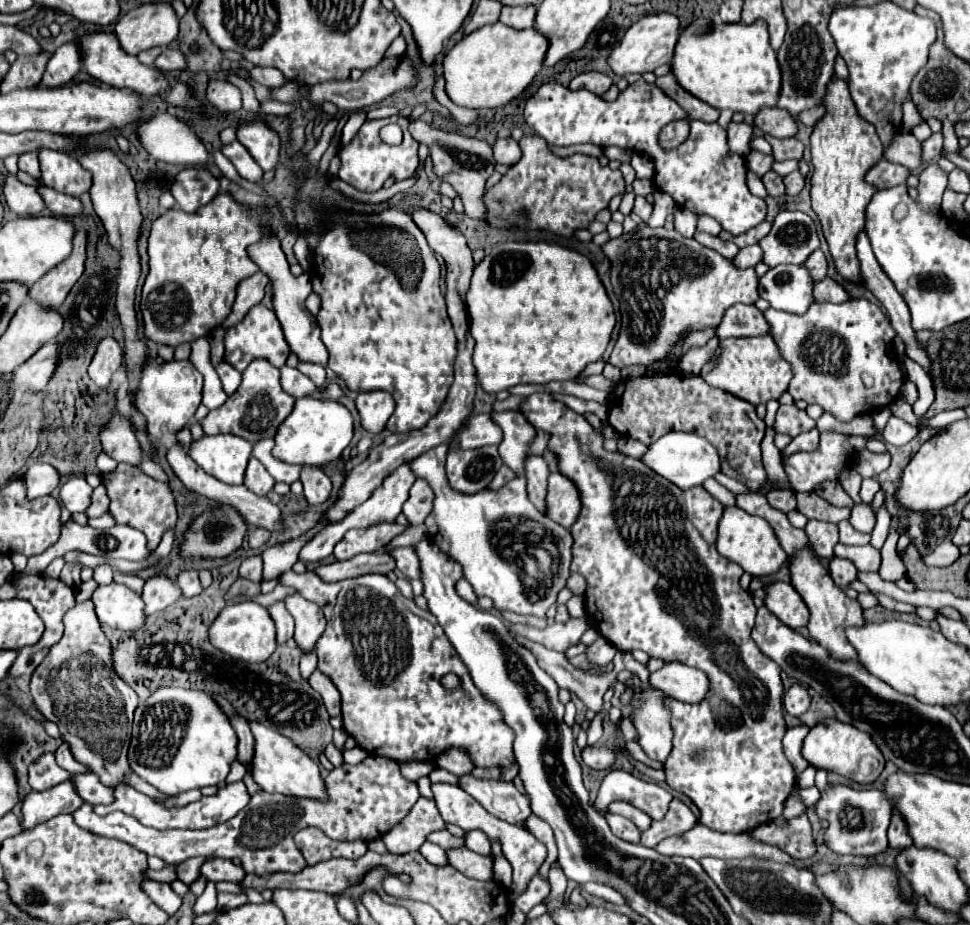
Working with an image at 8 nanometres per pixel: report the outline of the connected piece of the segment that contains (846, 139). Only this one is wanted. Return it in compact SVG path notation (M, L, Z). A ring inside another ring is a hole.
M836 76L828 84L828 94L822 100L826 108L826 116L814 126L812 132L812 210L816 212L824 238L828 242L830 256L834 260L836 272L858 286L864 286L864 278L860 274L860 262L856 256L856 238L864 230L864 210L878 192L878 188L870 186L864 178L870 168L876 166L880 156L884 154L884 146L876 134L874 124L866 122L858 116L856 106L850 98L848 84L838 80Z

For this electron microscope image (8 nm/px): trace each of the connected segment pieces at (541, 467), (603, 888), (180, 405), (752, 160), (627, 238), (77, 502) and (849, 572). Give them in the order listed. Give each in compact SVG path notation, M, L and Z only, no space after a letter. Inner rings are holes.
M528 456L526 460L526 480L528 480L528 498L530 502L546 514L546 490L548 490L548 464L542 456Z
M586 884L584 886L584 890L588 892L588 894L592 894L592 896L598 896L598 898L602 898L602 900L608 900L608 902L612 902L612 904L626 904L626 900L614 890L614 888L610 888L610 886L606 886L606 884Z
M170 360L142 370L140 384L134 392L134 406L146 418L146 430L154 440L166 432L176 434L192 422L194 412L202 402L202 382L202 374L190 360Z
M752 150L752 152L748 154L748 158L746 158L746 166L748 166L752 172L756 172L758 176L766 174L766 172L770 170L772 162L774 162L772 156L766 156L766 154L758 152L758 150Z
M640 226L634 232L608 240L602 246L604 256L610 260L610 280L614 294L620 302L620 334L610 354L610 364L624 368L632 364L652 366L668 358L674 346L686 338L686 334L718 326L722 314L732 304L754 304L758 300L758 276L754 268L740 270L718 252L698 244L694 238L686 238L676 230Z
M72 477L61 486L59 499L71 514L85 512L90 505L92 491L85 477Z
M834 556L834 558L830 560L828 570L830 570L832 580L834 580L840 588L846 588L852 580L856 580L856 572L858 572L856 566L854 566L850 560L844 560L844 558L838 558L838 556Z

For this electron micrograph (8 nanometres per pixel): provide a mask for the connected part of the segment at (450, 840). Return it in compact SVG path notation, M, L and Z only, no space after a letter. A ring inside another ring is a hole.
M436 830L436 832L430 832L430 834L428 834L428 842L434 842L434 844L442 846L444 850L464 846L464 840L458 838L458 836L452 836L448 830Z

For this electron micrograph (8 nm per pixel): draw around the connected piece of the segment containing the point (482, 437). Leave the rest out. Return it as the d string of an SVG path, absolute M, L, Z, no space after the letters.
M478 414L468 420L468 424L458 432L458 448L478 448L488 444L500 444L502 430L492 420L490 414Z

